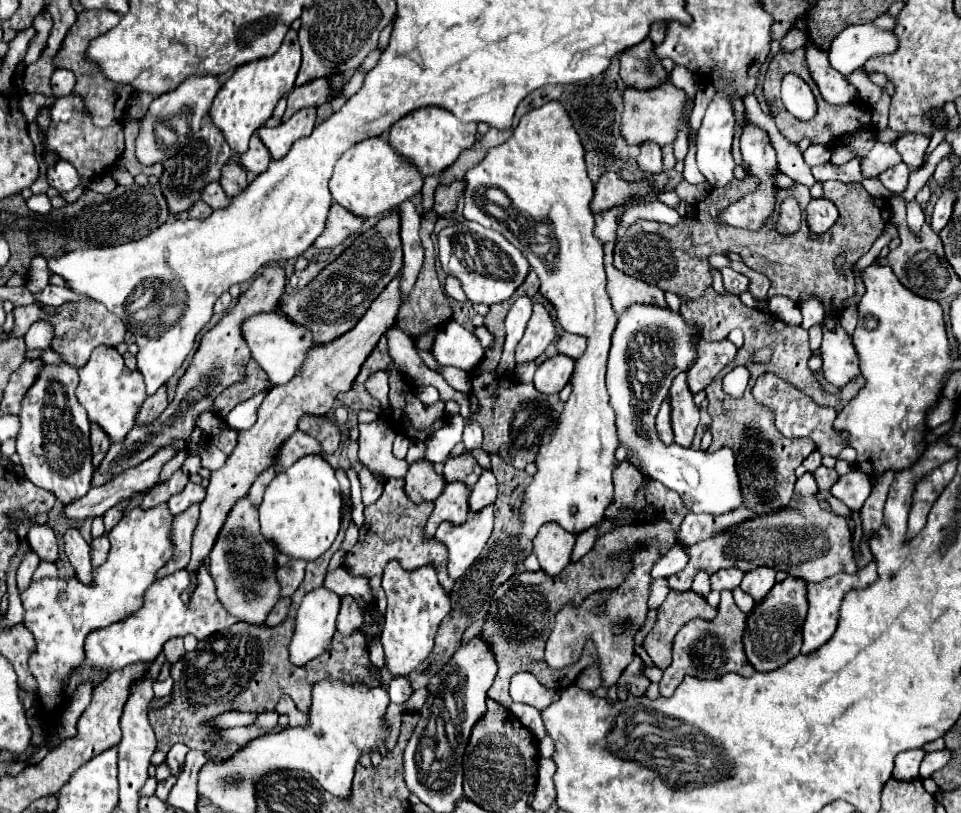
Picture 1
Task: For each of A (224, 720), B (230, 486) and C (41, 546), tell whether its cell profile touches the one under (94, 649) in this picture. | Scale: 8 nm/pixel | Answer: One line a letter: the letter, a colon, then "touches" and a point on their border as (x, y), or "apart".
A: apart
B: touches (195, 570)
C: apart

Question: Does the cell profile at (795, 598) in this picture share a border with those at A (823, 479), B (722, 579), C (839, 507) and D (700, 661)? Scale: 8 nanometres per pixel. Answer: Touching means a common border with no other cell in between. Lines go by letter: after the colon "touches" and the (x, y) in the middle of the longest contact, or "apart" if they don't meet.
A: apart
B: apart
C: apart
D: touches (743, 646)

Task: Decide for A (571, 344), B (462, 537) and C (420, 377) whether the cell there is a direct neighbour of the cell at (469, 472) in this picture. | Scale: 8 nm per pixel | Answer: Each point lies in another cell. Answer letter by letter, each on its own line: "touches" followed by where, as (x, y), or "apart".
A: apart
B: apart
C: apart

